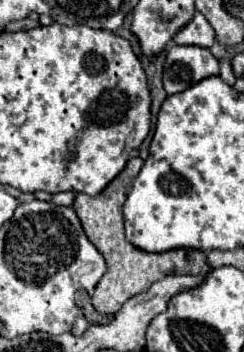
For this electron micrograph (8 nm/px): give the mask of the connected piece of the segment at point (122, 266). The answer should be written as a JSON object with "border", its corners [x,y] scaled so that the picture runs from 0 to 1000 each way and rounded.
{"border":[[[570,443],[529,449],[512,483],[463,517],[447,517],[414,551],[398,551],[398,557],[316,551],[307,557],[299,597],[316,602],[357,676],[373,682],[373,693],[414,716],[414,727],[439,744],[439,773],[406,795],[389,835],[381,835],[381,869],[414,892],[471,892],[529,847],[594,830],[627,801],[668,795],[693,778],[799,778],[799,784],[857,778],[848,727],[816,710],[734,705],[734,710],[693,710],[693,716],[660,716],[660,722],[602,722],[586,710],[545,705],[512,682],[504,580],[520,563],[520,523],[545,523],[545,506],[578,483],[578,472],[586,472],[586,449],[570,449]]]}

